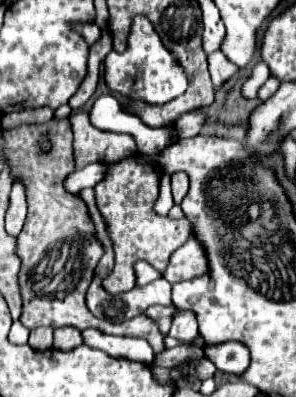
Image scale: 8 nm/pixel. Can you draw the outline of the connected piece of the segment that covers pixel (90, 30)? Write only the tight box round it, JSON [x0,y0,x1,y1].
[74,23,101,46]

